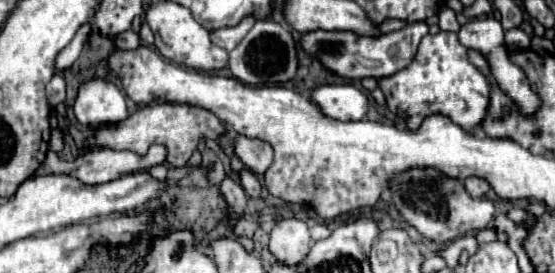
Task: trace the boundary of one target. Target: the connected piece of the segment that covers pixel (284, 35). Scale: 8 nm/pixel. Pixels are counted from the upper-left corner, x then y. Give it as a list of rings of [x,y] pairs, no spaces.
[[[259,19],[245,39],[229,53],[229,69],[237,73],[237,79],[247,85],[273,85],[285,83],[295,77],[297,51],[291,33],[273,19]]]

